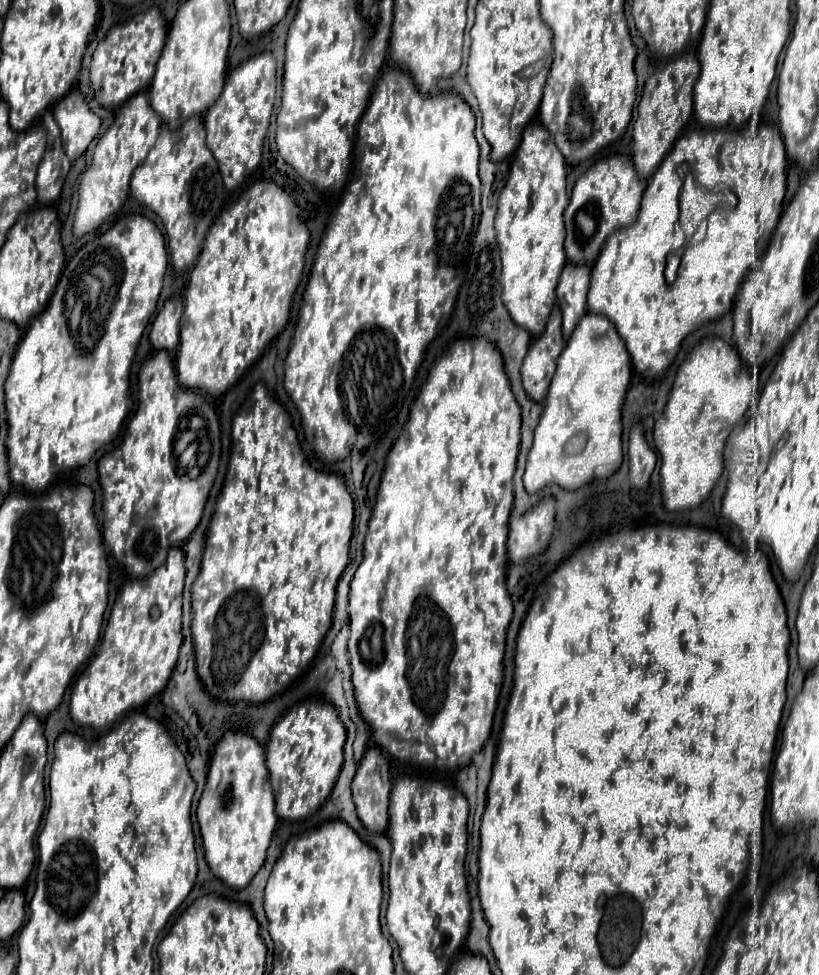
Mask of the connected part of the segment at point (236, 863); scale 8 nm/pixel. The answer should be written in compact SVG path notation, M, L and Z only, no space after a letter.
M225 732L217 742L209 760L207 786L199 800L197 822L211 872L231 888L245 888L263 866L277 824L265 750L251 734Z

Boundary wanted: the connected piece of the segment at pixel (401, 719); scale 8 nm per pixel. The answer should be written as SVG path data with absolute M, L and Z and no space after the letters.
M485 336L479 338L459 338L449 344L449 348L437 358L421 386L415 402L409 408L409 418L399 432L395 444L385 458L385 470L381 476L377 502L369 520L369 528L363 544L363 562L359 564L349 592L349 658L353 672L353 690L361 716L373 730L375 744L397 760L405 760L423 770L457 770L471 762L471 756L479 752L491 732L493 714L503 682L503 650L507 626L513 618L513 600L507 592L505 572L507 572L507 522L513 506L513 474L519 452L519 430L521 412L519 404L511 392L511 384L503 370L503 356L493 342Z

